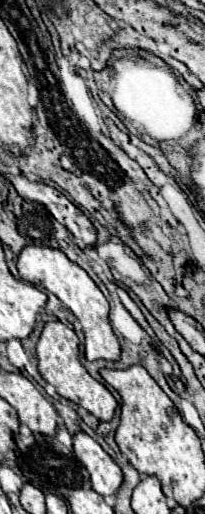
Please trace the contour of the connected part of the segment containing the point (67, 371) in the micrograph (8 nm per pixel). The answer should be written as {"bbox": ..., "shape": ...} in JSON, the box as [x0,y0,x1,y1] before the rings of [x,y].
{"bbox":[36,320,116,420],"shape":[[[60,320],[54,322],[46,322],[42,336],[38,340],[36,346],[38,352],[38,370],[42,374],[42,378],[52,384],[56,388],[56,392],[66,398],[72,400],[74,404],[86,408],[90,414],[94,414],[100,420],[112,420],[114,412],[116,412],[116,398],[110,394],[110,390],[100,384],[98,380],[94,380],[86,368],[80,364],[80,348],[78,348],[78,336],[72,328],[64,326]]]}

